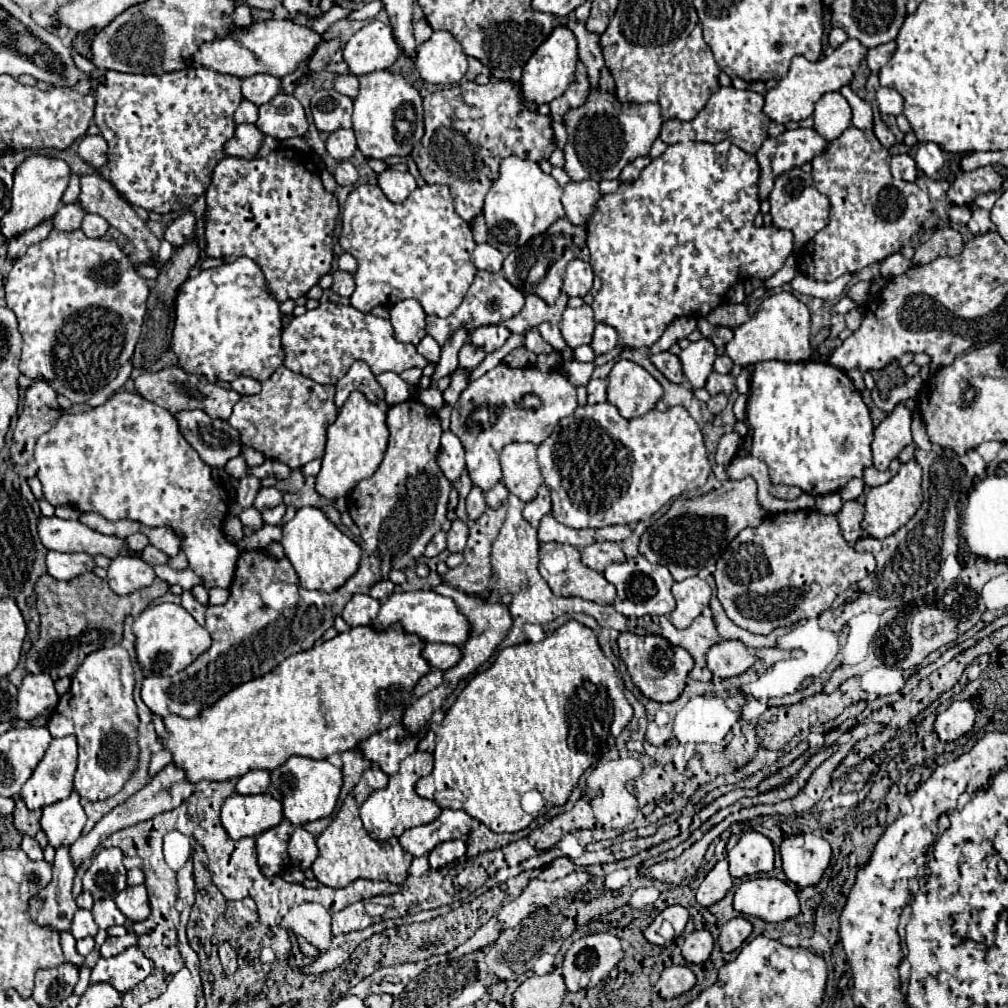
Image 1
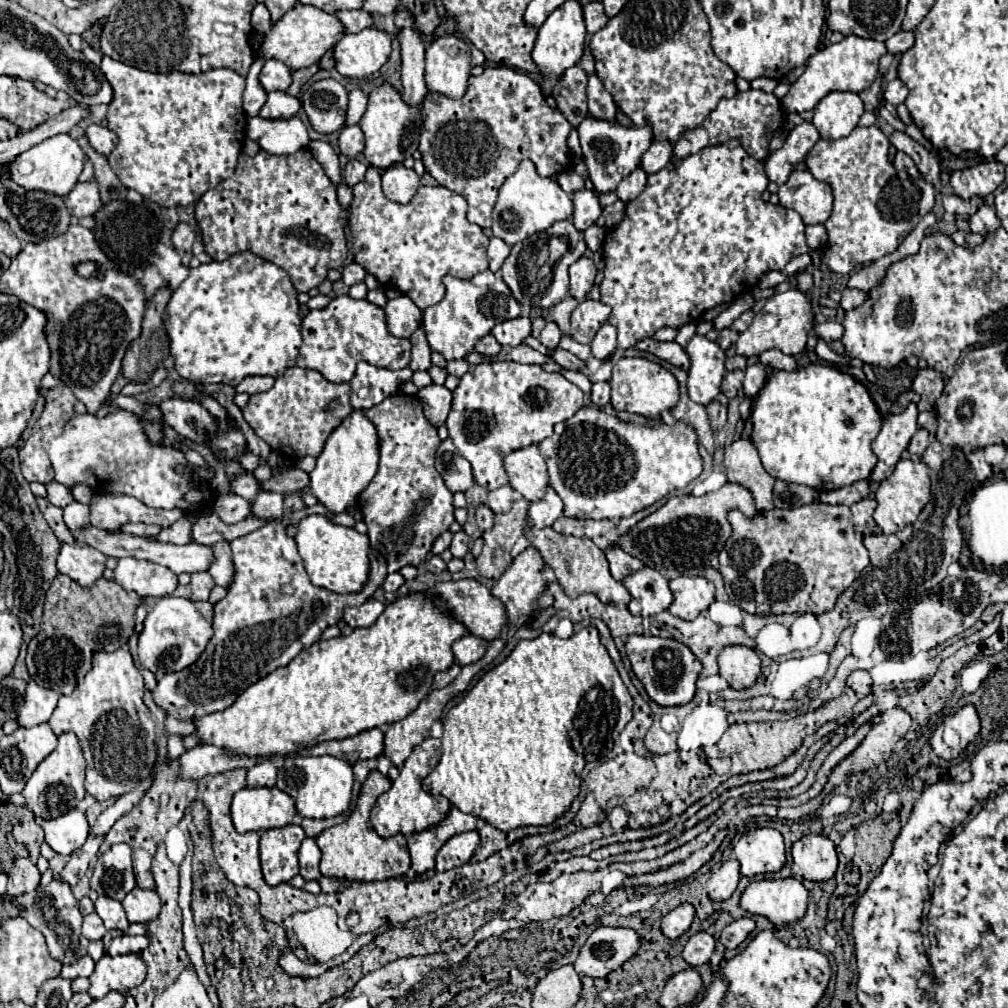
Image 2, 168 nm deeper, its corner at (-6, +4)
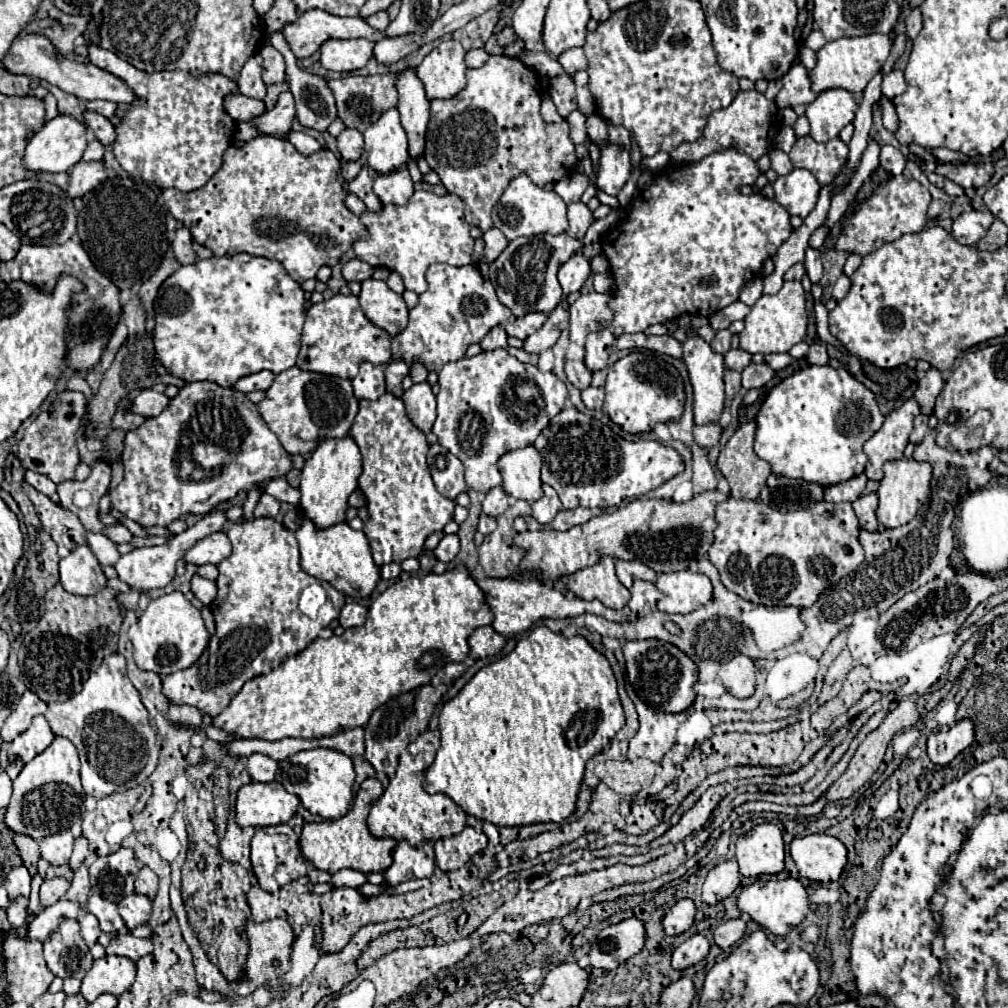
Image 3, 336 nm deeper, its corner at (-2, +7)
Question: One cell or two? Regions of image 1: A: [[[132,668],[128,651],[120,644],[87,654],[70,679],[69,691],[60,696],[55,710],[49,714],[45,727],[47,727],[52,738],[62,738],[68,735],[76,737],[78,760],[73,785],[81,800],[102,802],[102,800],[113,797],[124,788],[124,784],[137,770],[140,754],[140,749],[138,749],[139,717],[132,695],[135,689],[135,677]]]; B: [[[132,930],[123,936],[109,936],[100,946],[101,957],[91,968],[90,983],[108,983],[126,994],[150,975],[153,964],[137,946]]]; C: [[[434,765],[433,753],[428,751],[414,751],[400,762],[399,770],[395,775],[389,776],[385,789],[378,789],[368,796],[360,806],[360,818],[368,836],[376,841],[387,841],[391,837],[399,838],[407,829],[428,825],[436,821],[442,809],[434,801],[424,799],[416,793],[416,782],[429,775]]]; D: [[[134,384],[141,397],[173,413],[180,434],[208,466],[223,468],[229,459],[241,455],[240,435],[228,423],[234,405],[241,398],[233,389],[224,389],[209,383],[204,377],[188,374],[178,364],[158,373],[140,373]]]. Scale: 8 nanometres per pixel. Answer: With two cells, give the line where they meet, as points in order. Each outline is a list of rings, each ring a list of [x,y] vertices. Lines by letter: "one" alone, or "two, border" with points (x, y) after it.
A: one
B: two, border (136, 946), (132, 945), (112, 956), (101, 956)
C: one
D: two, border (173, 413), (177, 410), (200, 408), (212, 418), (227, 420)

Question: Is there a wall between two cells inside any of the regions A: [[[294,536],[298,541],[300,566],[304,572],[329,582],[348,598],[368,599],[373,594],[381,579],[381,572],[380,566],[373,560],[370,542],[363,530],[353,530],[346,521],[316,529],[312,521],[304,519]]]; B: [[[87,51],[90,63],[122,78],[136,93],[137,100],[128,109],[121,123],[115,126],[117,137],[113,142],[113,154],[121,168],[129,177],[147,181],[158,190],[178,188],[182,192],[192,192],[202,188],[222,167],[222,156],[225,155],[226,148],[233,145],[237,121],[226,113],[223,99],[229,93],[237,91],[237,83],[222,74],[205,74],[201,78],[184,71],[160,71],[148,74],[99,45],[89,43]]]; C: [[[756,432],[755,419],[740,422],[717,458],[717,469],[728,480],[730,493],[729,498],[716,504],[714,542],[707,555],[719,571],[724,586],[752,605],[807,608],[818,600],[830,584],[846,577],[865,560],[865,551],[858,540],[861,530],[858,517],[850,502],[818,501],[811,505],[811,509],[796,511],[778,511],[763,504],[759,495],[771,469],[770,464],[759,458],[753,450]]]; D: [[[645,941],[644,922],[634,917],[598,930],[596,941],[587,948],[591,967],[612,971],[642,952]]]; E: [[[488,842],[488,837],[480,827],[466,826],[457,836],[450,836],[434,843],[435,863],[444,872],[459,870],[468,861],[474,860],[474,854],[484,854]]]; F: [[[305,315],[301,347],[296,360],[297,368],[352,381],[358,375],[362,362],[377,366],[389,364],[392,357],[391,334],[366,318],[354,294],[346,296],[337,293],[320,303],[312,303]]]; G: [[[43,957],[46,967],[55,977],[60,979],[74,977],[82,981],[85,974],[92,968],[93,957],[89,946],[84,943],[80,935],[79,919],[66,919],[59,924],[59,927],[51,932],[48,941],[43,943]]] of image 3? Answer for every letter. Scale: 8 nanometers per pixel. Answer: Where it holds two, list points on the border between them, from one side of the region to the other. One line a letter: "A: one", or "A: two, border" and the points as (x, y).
A: one
B: one
C: two, border (729, 495), (734, 498), (758, 499)
D: one
E: one
F: one
G: one

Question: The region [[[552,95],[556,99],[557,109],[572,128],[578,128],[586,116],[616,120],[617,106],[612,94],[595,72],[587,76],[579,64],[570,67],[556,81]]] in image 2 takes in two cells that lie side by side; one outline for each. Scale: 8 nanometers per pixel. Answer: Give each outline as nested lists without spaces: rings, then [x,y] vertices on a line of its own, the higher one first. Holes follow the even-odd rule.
[[[577,64],[570,67],[554,84],[552,95],[556,99],[557,109],[572,128],[578,128],[578,124],[588,116],[587,82],[586,72]]]
[[[595,72],[588,76],[587,105],[588,116],[595,117],[595,119],[606,119],[607,121],[616,120],[617,106],[614,98]]]

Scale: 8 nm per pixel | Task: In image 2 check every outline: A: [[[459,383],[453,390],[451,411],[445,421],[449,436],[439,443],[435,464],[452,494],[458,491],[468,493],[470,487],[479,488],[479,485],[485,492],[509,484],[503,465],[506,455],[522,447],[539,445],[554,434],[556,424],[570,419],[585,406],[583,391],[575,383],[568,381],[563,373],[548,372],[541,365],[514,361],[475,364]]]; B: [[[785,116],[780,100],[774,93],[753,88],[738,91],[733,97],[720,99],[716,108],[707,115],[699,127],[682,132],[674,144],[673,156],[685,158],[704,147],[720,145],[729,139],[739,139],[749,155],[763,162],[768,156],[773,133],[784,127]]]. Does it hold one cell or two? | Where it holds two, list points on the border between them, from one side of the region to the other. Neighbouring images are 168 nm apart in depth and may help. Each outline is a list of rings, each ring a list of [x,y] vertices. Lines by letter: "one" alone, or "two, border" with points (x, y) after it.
A: two, border (449, 436), (455, 448), (469, 463), (476, 486)
B: one

